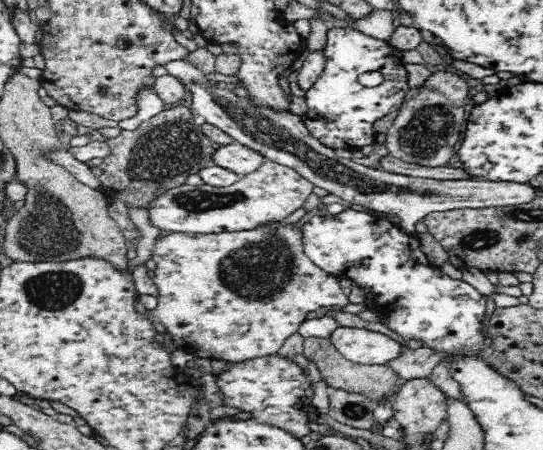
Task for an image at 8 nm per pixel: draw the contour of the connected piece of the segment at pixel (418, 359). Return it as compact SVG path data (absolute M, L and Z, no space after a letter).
M421 346L415 350L407 347L399 357L391 359L388 366L402 381L407 381L415 378L428 378L433 368L442 360L443 354L429 347Z

